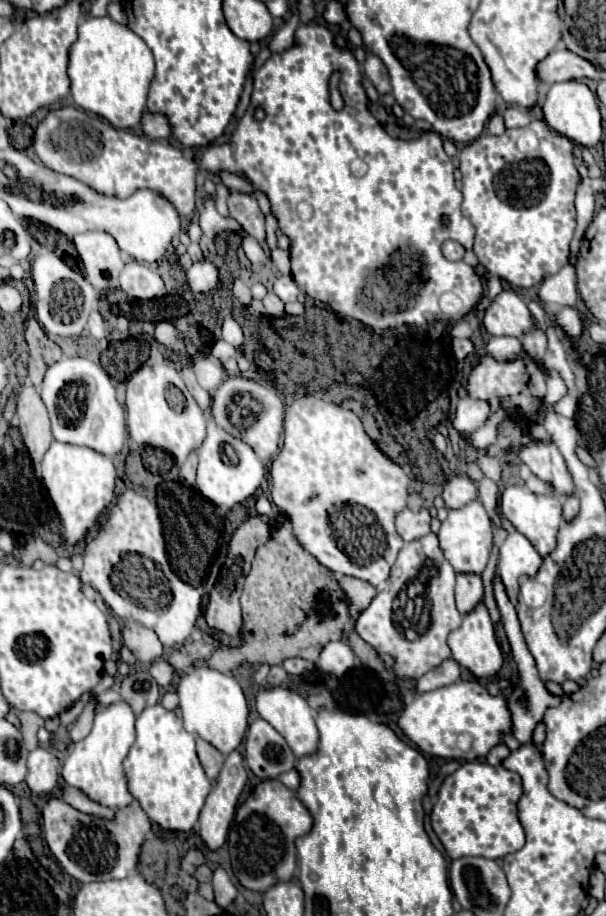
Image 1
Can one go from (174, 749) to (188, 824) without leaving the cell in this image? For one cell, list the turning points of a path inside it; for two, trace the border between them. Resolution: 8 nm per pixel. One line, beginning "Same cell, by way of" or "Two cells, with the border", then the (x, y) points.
Same cell, by way of (178, 792), (183, 821)

